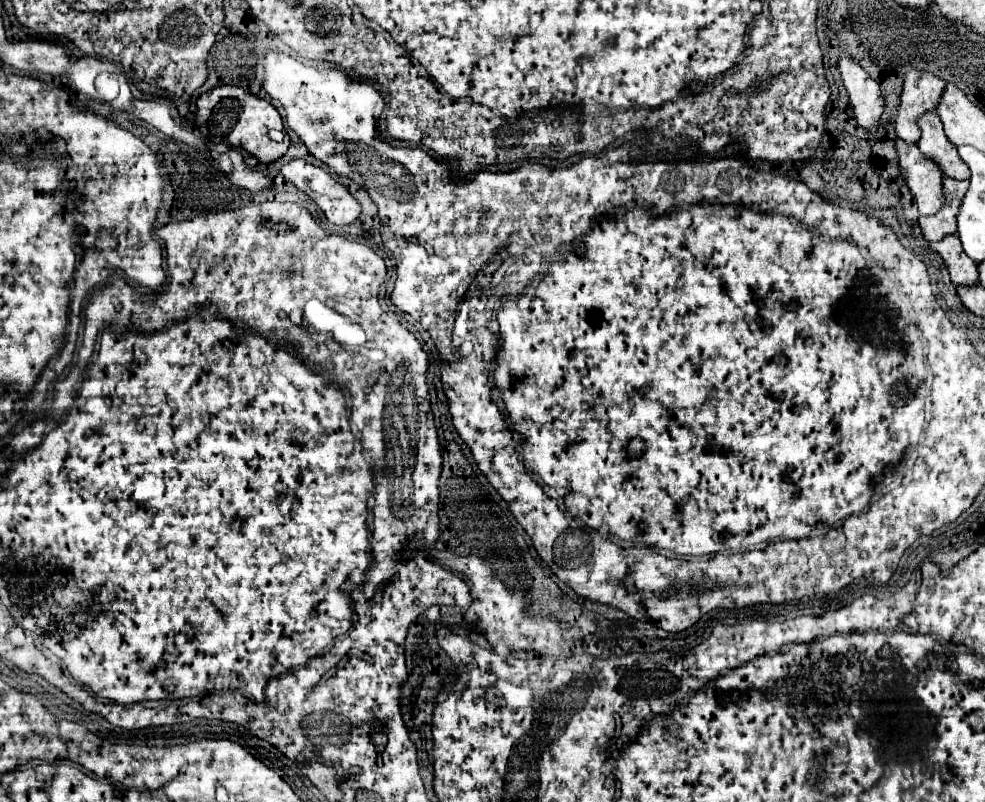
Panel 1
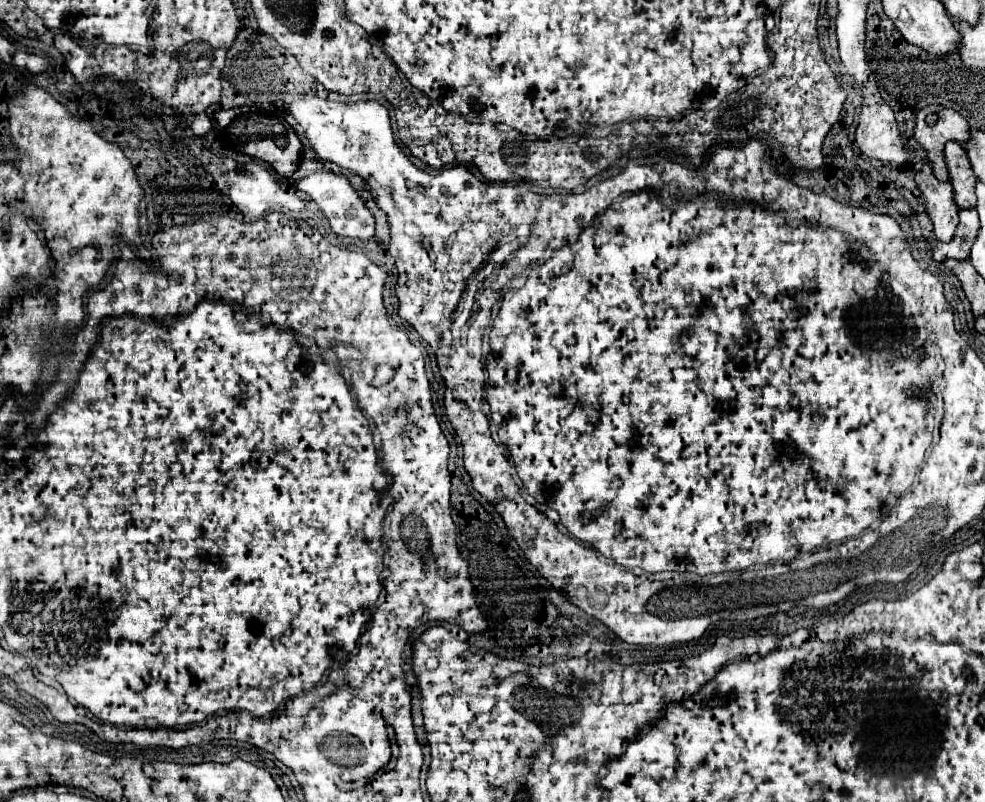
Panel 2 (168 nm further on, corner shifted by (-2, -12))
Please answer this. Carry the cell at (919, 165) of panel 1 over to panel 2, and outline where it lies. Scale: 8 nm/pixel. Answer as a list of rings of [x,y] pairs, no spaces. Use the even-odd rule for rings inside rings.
[[[918,170],[916,184],[926,200],[926,212],[934,224],[936,238],[948,242],[954,236],[954,226],[958,224],[958,206],[952,198],[950,182],[940,182],[934,174]]]

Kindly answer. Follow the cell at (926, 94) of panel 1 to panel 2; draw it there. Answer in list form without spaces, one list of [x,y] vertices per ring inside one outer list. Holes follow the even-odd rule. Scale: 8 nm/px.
[[[926,106],[916,114],[914,140],[928,152],[928,162],[938,180],[948,180],[946,164],[942,158],[942,146],[950,140],[966,142],[968,122],[952,108],[946,106]]]

